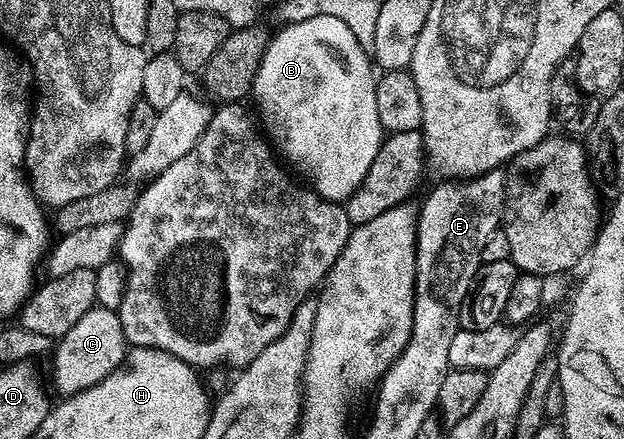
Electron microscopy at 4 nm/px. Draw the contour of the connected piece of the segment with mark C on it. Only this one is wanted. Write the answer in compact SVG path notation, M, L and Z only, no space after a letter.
M101 305L92 306L65 336L58 339L53 350L51 362L51 382L59 396L70 396L77 392L85 392L85 388L93 388L105 376L113 373L123 359L127 357L129 343L121 328L121 320L114 310L107 310Z

